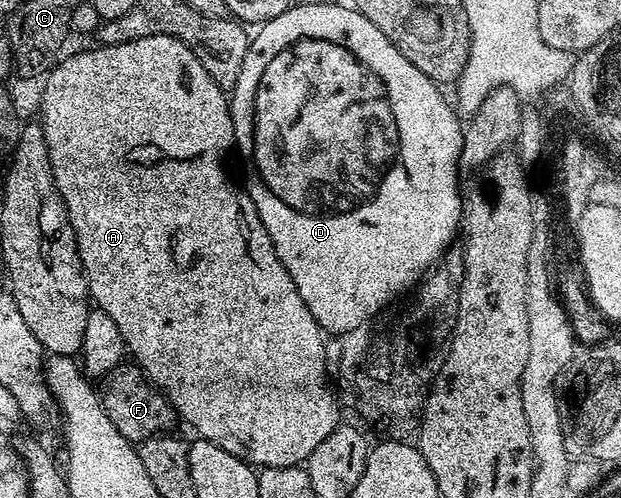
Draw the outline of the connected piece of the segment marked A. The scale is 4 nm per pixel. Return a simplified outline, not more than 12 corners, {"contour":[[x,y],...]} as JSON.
{"contour":[[167,35],[40,116],[93,306],[258,469],[340,426],[327,340]]}

